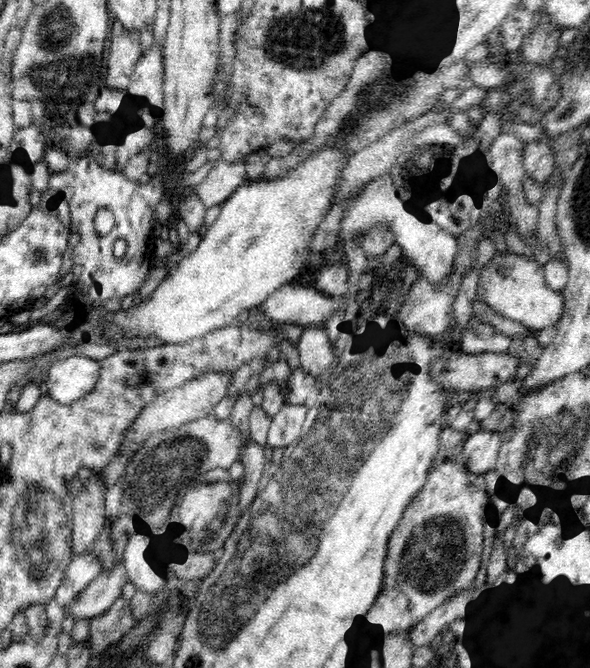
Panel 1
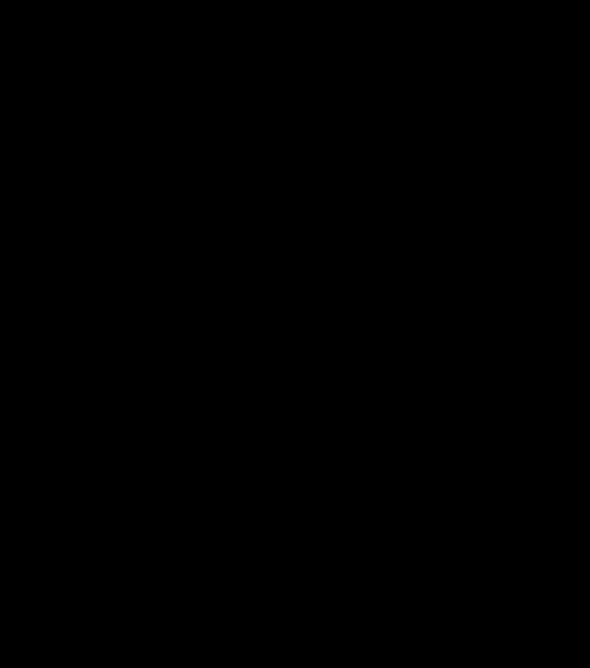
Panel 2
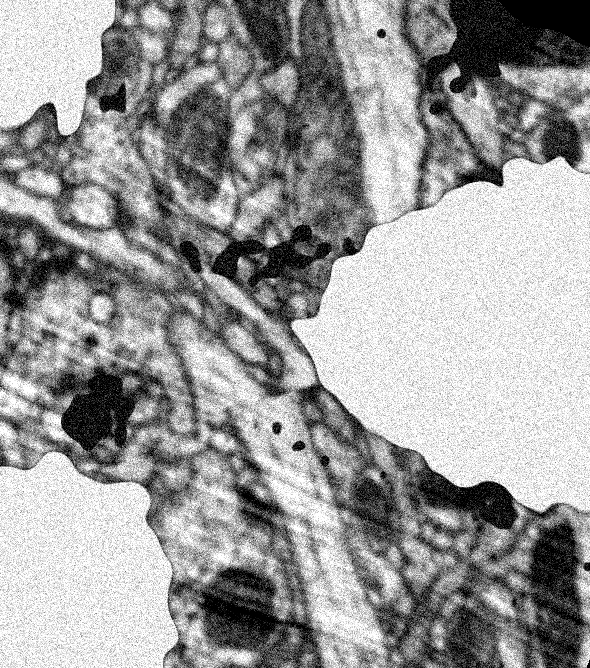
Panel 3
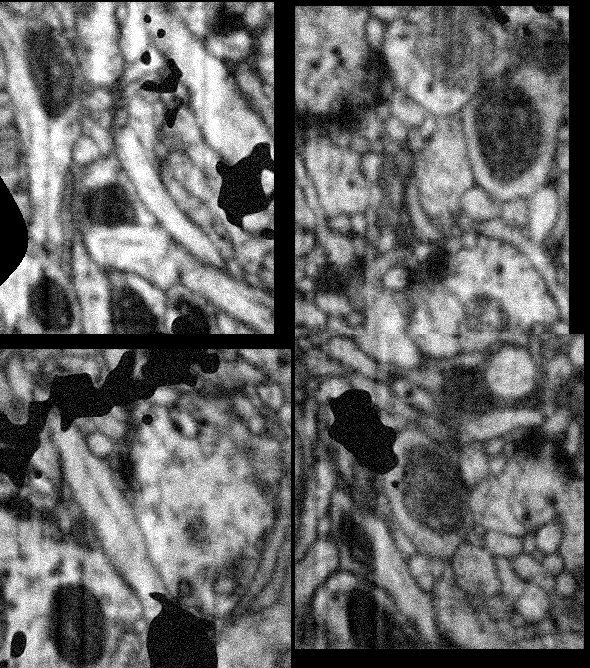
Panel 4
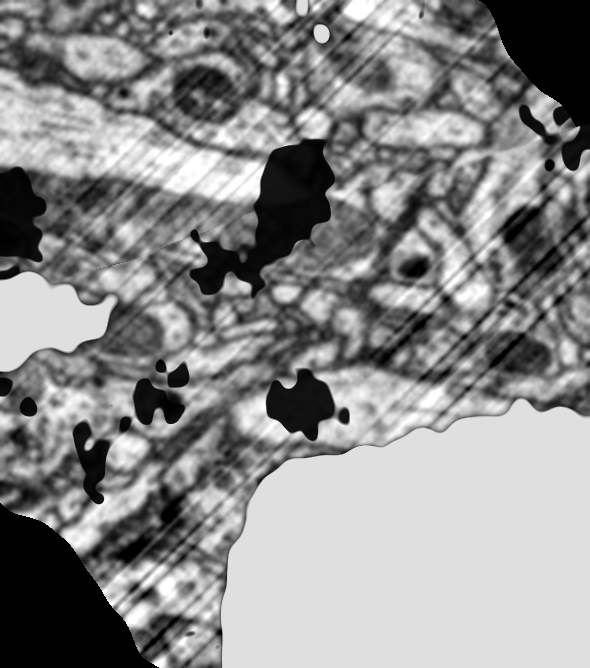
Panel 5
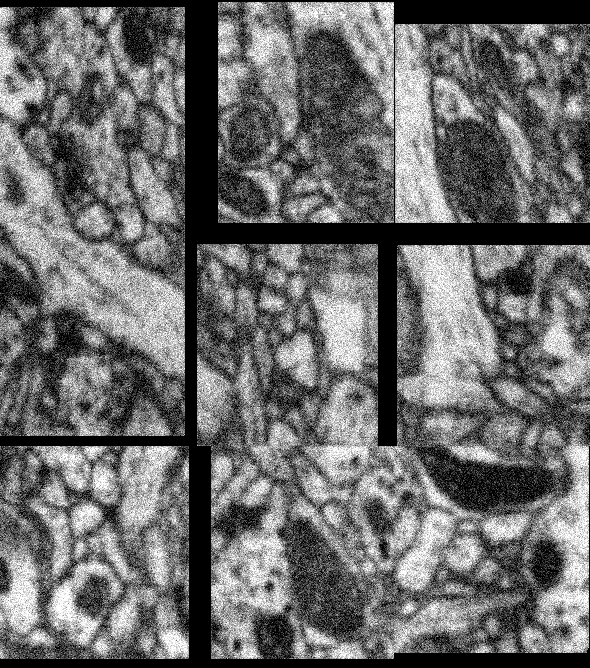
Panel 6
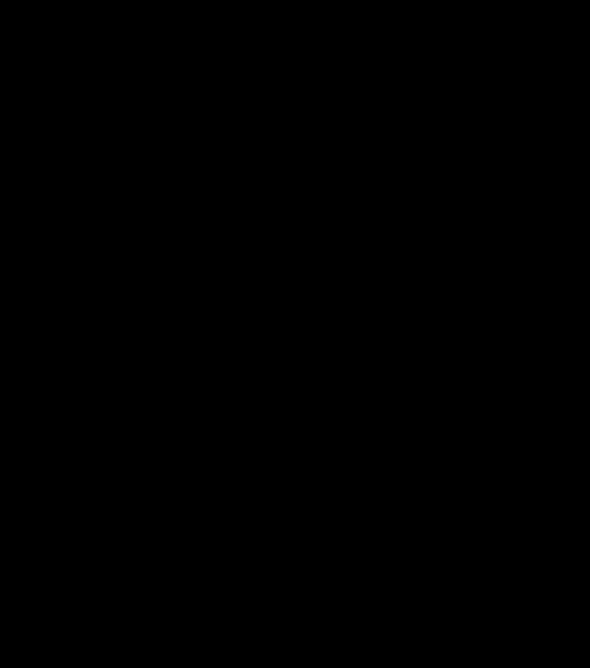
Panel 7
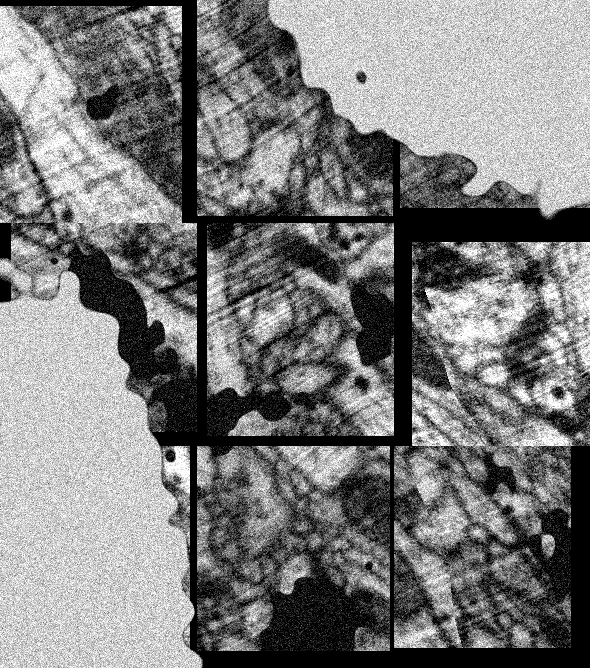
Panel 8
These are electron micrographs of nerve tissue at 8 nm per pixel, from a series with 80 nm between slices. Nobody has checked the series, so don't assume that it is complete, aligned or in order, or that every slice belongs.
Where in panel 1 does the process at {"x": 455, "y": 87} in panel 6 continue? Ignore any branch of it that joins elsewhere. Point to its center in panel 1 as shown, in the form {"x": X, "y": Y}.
{"x": 435, "y": 553}

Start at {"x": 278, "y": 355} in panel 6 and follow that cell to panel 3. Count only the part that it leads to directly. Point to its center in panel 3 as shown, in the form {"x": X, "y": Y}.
{"x": 241, "y": 340}

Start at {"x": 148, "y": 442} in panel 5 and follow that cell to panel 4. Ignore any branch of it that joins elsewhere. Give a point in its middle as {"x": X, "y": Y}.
{"x": 511, "y": 375}

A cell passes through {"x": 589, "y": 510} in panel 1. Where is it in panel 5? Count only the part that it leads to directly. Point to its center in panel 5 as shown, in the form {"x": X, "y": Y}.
{"x": 393, "y": 13}

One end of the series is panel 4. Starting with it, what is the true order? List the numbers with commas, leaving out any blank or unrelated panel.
4, 3, 5, 1, 8, 6

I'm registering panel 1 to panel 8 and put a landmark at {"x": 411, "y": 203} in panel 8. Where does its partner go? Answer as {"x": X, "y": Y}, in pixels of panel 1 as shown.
{"x": 385, "y": 422}

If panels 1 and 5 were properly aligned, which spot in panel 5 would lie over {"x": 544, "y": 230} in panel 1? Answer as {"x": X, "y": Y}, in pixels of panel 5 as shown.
{"x": 568, "y": 227}

